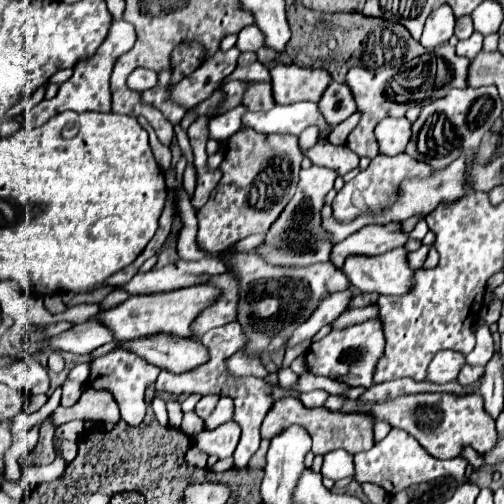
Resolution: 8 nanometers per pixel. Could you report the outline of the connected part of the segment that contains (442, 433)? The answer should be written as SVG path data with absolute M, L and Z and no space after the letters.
M444 392L436 394L410 394L400 396L396 400L386 400L380 404L360 404L356 400L348 400L342 412L370 412L374 420L388 420L390 426L402 428L412 434L424 448L436 458L448 460L460 454L462 446L472 446L478 454L490 452L496 446L496 420L484 412L484 400L480 392L470 392L462 396L452 396Z

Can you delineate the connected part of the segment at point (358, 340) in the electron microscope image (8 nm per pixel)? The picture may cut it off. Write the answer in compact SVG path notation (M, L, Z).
M380 318L366 320L362 324L354 324L350 328L334 328L328 336L318 342L312 342L306 352L308 372L314 376L328 376L342 380L350 386L372 386L372 372L376 372L376 364L384 354L384 324Z

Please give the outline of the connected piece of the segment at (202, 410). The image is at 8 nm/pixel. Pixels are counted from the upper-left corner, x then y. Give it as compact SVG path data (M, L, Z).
M202 396L202 400L196 404L196 414L200 416L200 418L208 418L212 412L214 412L214 408L216 408L216 404L218 404L218 400L220 400L220 396Z

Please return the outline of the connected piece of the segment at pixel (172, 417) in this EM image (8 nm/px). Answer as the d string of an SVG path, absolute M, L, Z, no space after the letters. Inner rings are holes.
M171 401L167 402L167 411L170 426L176 429L180 429L180 425L183 419L183 412L180 404Z

